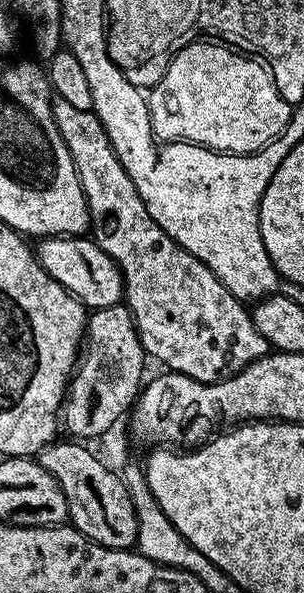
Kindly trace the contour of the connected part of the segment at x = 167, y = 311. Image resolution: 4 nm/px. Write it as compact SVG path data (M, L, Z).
M52 96L51 110L57 123L57 131L61 131L61 139L65 139L65 147L69 147L69 155L75 164L79 182L89 207L91 216L90 236L117 263L123 276L123 301L133 315L137 335L141 339L141 347L148 358L163 364L164 370L180 373L194 381L212 385L218 381L237 375L249 363L267 356L269 346L265 335L257 331L251 318L250 308L238 301L223 285L201 259L197 259L189 251L185 251L145 211L145 203L133 187L133 179L129 179L129 171L121 167L121 159L113 151L113 143L109 143L109 135L105 135L105 126L94 111L81 111L73 107L65 99Z

